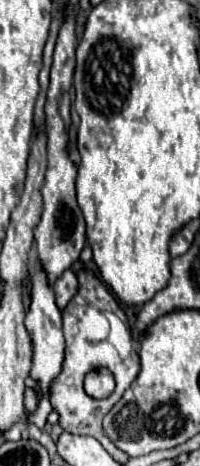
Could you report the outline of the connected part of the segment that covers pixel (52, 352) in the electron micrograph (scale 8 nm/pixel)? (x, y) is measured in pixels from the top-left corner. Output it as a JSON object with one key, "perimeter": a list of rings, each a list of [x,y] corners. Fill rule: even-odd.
{"perimeter":[[[37,261],[35,263],[35,273],[33,273],[33,291],[31,291],[31,305],[25,315],[25,327],[29,329],[33,337],[33,367],[31,367],[31,377],[37,379],[41,395],[49,397],[49,385],[53,377],[61,371],[61,361],[65,359],[65,341],[63,341],[63,331],[61,331],[61,311],[55,305],[53,297],[53,287],[49,285],[47,273],[43,265]]]}

